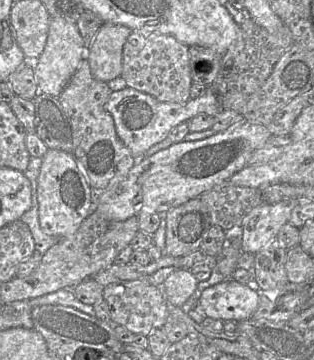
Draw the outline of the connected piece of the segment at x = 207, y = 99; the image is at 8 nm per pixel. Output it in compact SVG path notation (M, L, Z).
M211 86L202 96L190 99L185 104L160 102L147 93L126 87L120 91L112 91L105 109L113 118L117 136L131 150L137 160L145 158L144 153L169 136L171 130L178 124L190 121L199 114L208 114L215 117L220 111L224 110Z

